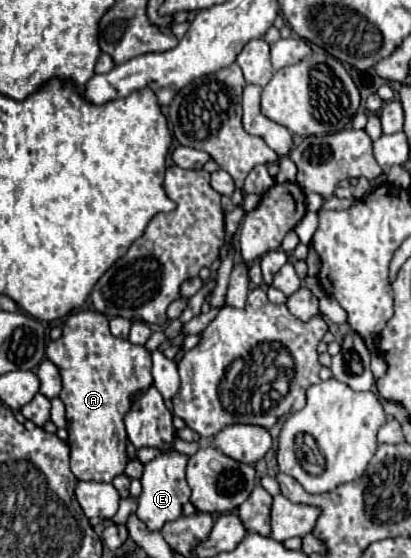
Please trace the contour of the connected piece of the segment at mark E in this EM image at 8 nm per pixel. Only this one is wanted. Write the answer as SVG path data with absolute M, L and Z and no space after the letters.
M177 451L161 453L151 463L145 465L145 471L141 475L143 489L137 499L137 517L149 527L149 531L161 531L165 523L175 521L183 515L183 505L189 501L189 493L191 493L185 481L185 465L187 465L187 457Z

